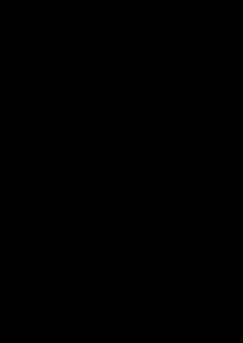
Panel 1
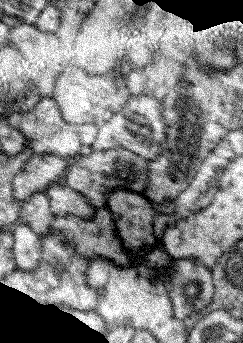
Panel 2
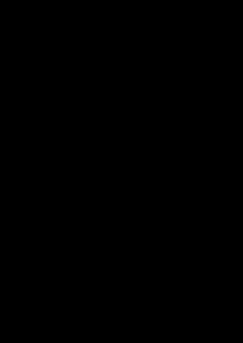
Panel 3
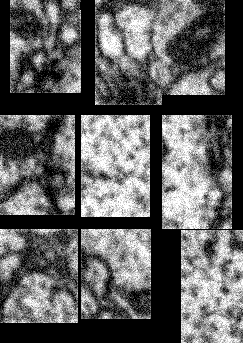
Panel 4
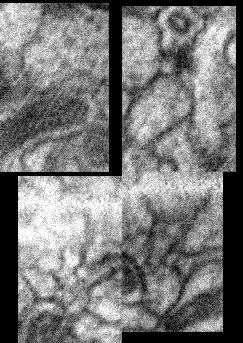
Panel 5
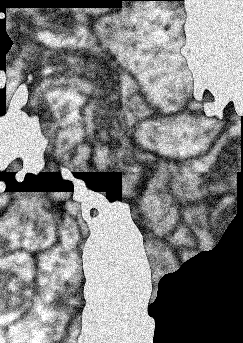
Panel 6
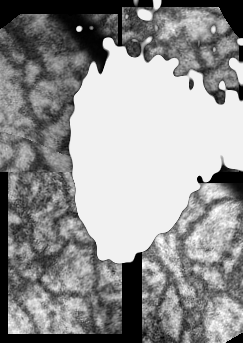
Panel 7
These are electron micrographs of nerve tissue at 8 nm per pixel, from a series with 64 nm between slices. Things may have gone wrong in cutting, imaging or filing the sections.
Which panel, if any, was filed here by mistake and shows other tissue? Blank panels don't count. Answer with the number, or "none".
4

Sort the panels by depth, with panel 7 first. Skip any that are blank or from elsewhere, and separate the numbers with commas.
7, 2, 5, 6

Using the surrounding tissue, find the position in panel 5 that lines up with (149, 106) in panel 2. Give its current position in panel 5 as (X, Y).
(33, 163)

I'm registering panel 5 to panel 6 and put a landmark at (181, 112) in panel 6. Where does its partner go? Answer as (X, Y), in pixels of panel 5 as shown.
(153, 80)

